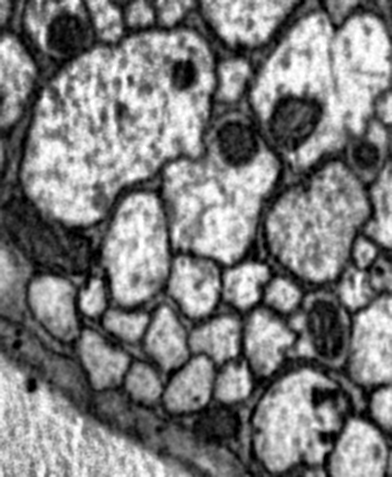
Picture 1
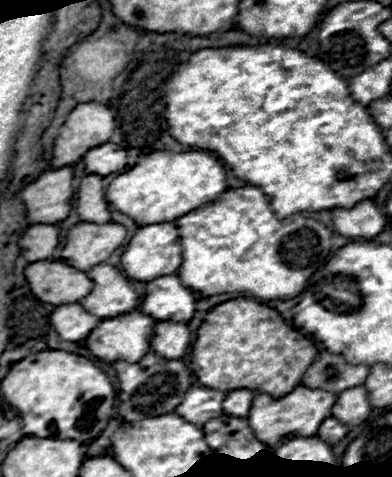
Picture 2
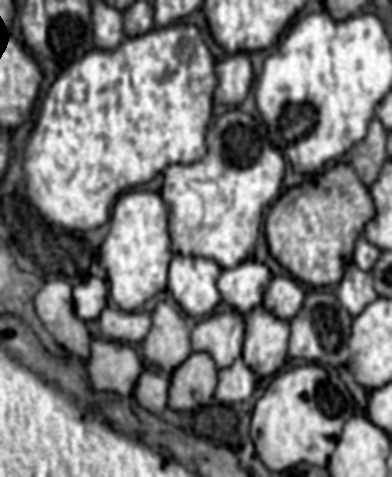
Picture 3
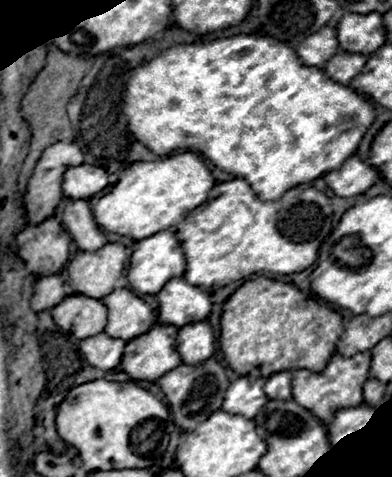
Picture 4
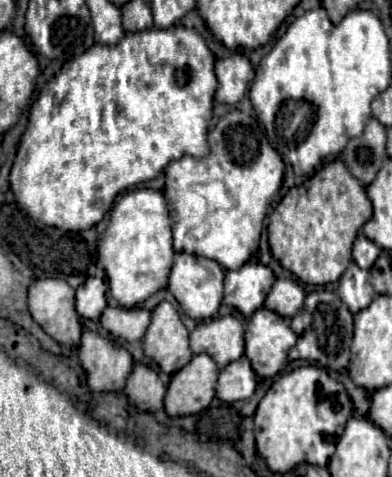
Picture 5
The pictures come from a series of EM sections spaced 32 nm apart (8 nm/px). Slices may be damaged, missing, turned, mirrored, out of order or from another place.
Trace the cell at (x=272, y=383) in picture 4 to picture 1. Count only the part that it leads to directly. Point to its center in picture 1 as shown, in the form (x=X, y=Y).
(x=365, y=253)

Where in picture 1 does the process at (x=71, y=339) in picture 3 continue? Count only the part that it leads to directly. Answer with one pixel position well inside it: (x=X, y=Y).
(x=54, y=300)

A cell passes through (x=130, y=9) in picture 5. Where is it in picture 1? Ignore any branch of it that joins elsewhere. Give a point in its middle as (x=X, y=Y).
(x=139, y=14)

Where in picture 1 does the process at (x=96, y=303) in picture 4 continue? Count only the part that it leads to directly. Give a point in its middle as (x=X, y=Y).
(x=190, y=391)

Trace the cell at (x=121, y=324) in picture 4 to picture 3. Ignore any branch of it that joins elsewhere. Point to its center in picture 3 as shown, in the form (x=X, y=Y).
(x=222, y=336)

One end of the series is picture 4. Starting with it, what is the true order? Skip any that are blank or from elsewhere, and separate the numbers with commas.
4, 3, 2, 5, 1

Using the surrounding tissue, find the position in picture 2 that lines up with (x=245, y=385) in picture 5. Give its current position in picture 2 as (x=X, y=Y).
(x=72, y=331)

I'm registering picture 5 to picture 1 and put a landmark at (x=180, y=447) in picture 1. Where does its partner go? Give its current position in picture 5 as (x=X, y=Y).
(x=181, y=450)

